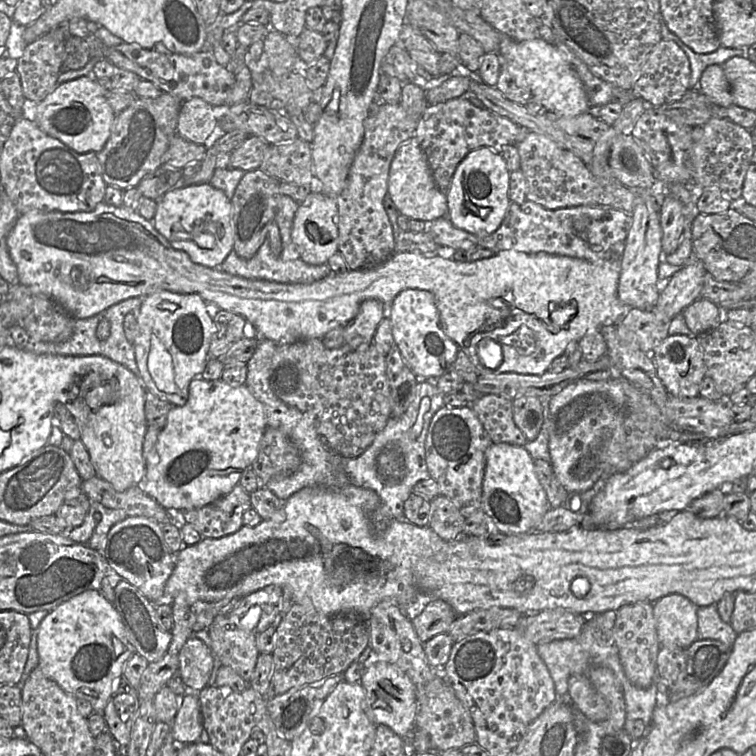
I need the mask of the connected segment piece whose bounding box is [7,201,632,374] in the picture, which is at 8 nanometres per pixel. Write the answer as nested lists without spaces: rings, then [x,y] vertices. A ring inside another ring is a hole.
[[[105,202],[99,203],[90,212],[43,212],[29,211],[19,215],[12,230],[7,237],[9,254],[17,267],[18,283],[31,288],[33,291],[50,298],[63,310],[75,319],[85,319],[103,313],[110,306],[133,297],[145,297],[151,293],[167,290],[179,294],[197,294],[206,303],[214,304],[218,309],[229,311],[242,316],[256,329],[258,336],[273,341],[276,344],[291,344],[299,340],[319,338],[322,339],[327,332],[337,326],[346,326],[358,313],[360,304],[367,299],[376,299],[388,307],[394,298],[405,289],[421,289],[430,291],[434,297],[440,313],[442,324],[446,334],[453,340],[472,361],[477,368],[483,368],[493,374],[518,373],[518,374],[543,374],[552,361],[565,353],[566,347],[571,341],[578,341],[589,331],[600,330],[603,325],[620,323],[632,308],[623,303],[618,297],[618,283],[621,272],[621,261],[588,261],[580,258],[537,252],[527,254],[516,250],[503,250],[490,258],[470,262],[459,262],[444,259],[439,255],[426,256],[413,252],[395,252],[382,264],[359,270],[348,270],[341,274],[331,272],[326,278],[307,284],[279,283],[260,279],[247,279],[231,275],[221,269],[213,269],[194,263],[183,251],[174,249],[169,242],[154,228],[151,221],[144,219],[137,212],[128,210],[124,206],[115,207]],[[571,304],[575,308],[575,314],[565,324],[559,326],[559,320],[552,318],[553,308],[560,305]]]

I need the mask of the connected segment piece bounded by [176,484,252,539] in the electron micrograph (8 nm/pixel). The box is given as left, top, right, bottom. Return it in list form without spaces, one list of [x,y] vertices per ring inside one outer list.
[[[238,484],[208,505],[176,513],[176,520],[191,524],[202,538],[218,539],[237,532],[243,526],[243,513],[251,506],[249,493]]]

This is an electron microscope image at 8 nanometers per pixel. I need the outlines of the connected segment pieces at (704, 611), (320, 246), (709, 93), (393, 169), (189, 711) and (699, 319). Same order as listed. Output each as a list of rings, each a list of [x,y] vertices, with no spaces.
[[[717,605],[699,607],[696,613],[699,640],[718,640],[730,648],[733,646],[738,634],[721,619]]]
[[[310,192],[299,204],[291,233],[292,241],[303,261],[310,265],[320,265],[338,251],[338,208],[336,199],[323,192]]]
[[[722,65],[707,66],[700,77],[697,89],[717,105],[728,107],[733,104],[730,85]]]
[[[416,137],[402,143],[395,152],[389,171],[388,195],[399,213],[425,222],[442,217],[448,209],[447,197],[437,187],[426,155]]]
[[[187,692],[180,697],[179,709],[171,729],[173,738],[178,743],[190,744],[199,741],[204,727],[196,692]]]
[[[705,297],[692,302],[681,314],[687,327],[696,337],[713,330],[724,320],[720,307]]]

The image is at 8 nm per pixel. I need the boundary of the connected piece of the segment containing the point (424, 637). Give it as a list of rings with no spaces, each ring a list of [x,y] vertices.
[[[434,598],[411,623],[419,640],[424,643],[438,634],[448,633],[457,616],[447,602]]]

